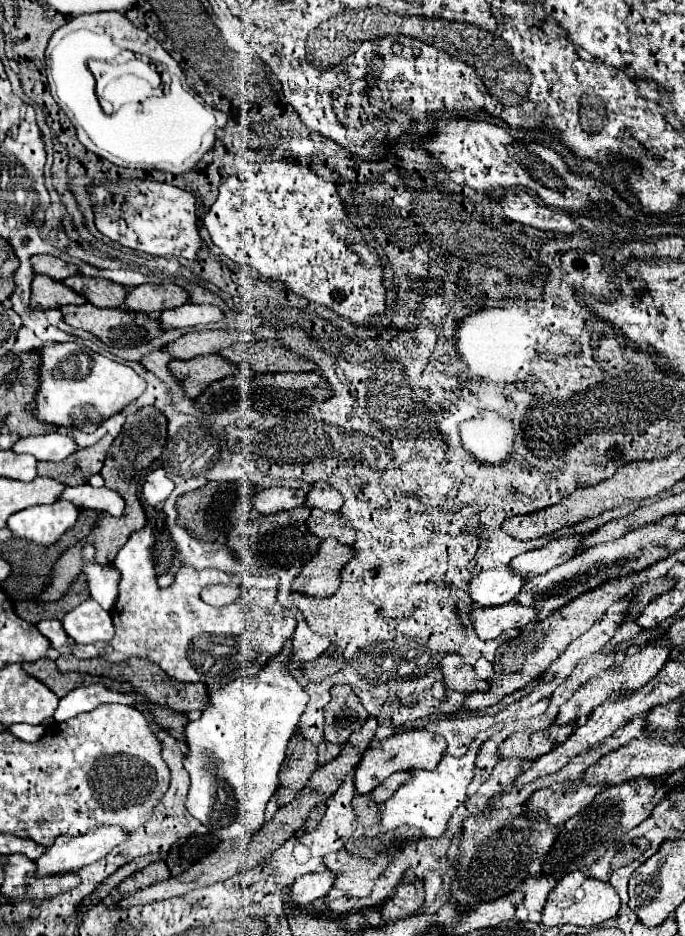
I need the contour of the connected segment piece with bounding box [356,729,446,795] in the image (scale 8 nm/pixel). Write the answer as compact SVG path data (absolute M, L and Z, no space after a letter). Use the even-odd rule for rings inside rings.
M414 729L414 731L404 731L404 733L396 733L388 739L380 741L380 747L376 749L368 749L360 761L360 765L356 767L356 791L366 795L370 793L374 787L378 787L390 773L394 771L408 771L408 769L434 769L440 759L446 753L446 739L438 737L436 733L424 731L424 729Z

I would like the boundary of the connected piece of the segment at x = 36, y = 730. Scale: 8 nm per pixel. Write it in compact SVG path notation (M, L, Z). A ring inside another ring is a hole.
M18 723L10 725L10 733L14 733L22 741L38 741L44 733L42 725L28 725L28 723Z

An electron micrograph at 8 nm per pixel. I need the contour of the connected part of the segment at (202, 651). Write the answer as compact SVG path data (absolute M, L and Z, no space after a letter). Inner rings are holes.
M146 525L142 531L132 533L120 549L114 559L114 567L120 571L118 599L112 609L116 635L108 643L74 645L74 657L102 657L110 663L124 663L138 657L156 663L176 681L204 683L210 687L228 685L240 677L254 677L292 639L296 617L276 603L278 581L270 575L252 575L250 557L245 564L243 555L235 555L239 561L236 574L241 573L241 583L240 577L226 575L218 569L196 571L186 565L176 573L176 581L170 587L160 589L156 585L152 545L152 527ZM206 585L240 585L244 593L226 607L212 607L200 597Z

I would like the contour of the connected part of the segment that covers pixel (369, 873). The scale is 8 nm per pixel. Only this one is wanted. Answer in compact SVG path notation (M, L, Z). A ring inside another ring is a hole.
M392 845L384 855L380 855L376 861L368 861L350 853L330 853L322 859L324 867L336 875L334 887L340 889L348 897L366 897L366 893L372 891L376 879L386 869L390 857L398 851L396 845Z

